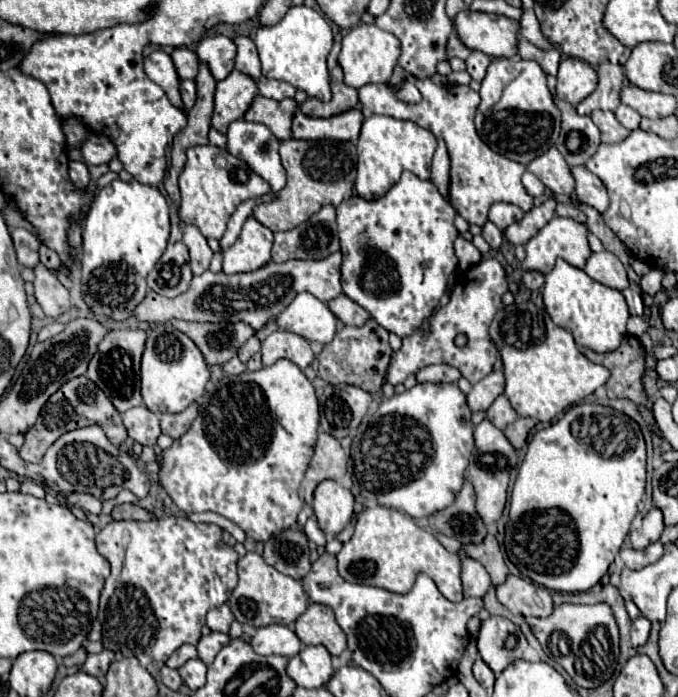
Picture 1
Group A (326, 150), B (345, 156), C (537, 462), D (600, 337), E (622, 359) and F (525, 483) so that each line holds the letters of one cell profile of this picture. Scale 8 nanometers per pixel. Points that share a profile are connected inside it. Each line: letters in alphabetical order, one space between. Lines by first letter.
A B
C F
D
E

